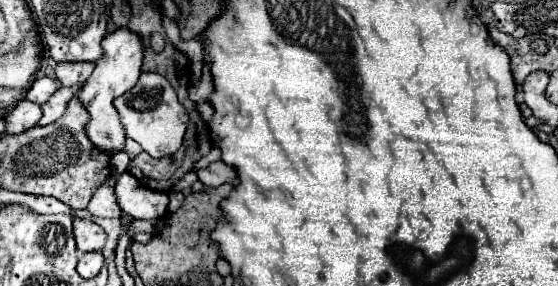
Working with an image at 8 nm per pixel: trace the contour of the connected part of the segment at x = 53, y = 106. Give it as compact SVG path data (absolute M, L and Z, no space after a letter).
M60 87L58 91L54 91L54 95L42 103L42 119L38 121L38 125L50 125L52 121L60 119L66 111L66 103L80 91L80 87Z

